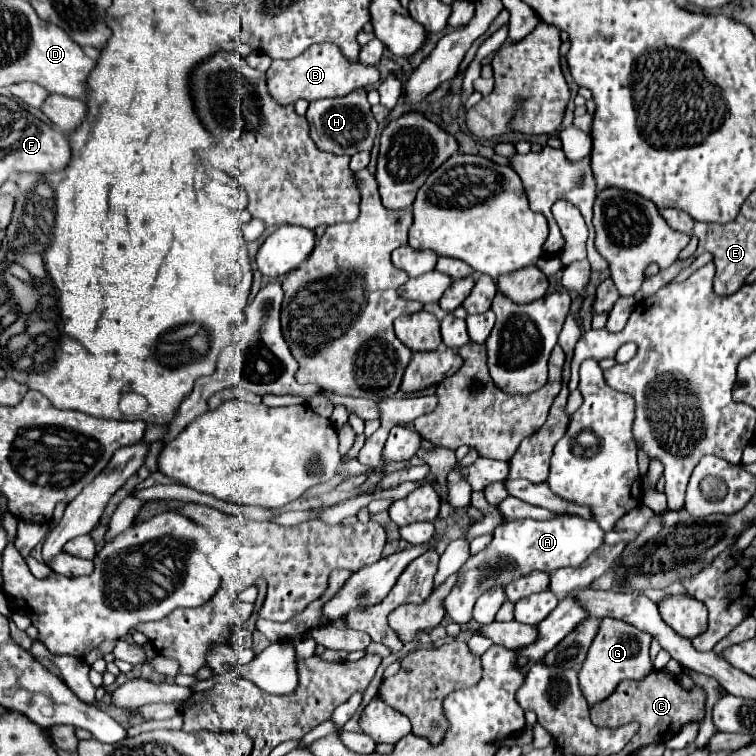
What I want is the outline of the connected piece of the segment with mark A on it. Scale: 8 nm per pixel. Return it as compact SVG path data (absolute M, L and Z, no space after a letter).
M555 516L549 520L513 520L499 526L493 534L491 544L471 556L463 568L459 570L459 582L455 590L445 598L447 614L457 624L467 624L471 620L475 600L493 586L507 586L515 578L529 574L531 570L543 570L547 574L555 572L563 566L579 566L587 560L587 556L603 544L603 530L597 522L583 522L581 518L571 516Z

